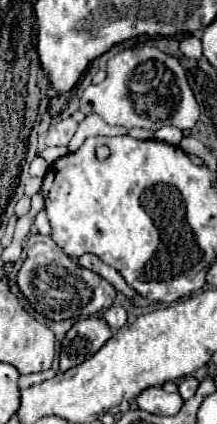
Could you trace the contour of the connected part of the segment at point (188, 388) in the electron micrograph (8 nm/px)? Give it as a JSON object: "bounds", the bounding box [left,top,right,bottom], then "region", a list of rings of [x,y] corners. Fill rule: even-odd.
{"bounds":[179,376,199,400],"region":[[[193,376],[183,378],[183,380],[179,382],[179,394],[181,394],[181,398],[183,398],[183,400],[189,400],[189,398],[195,394],[197,386],[199,386],[199,380],[197,380],[197,378],[193,378]]]}

